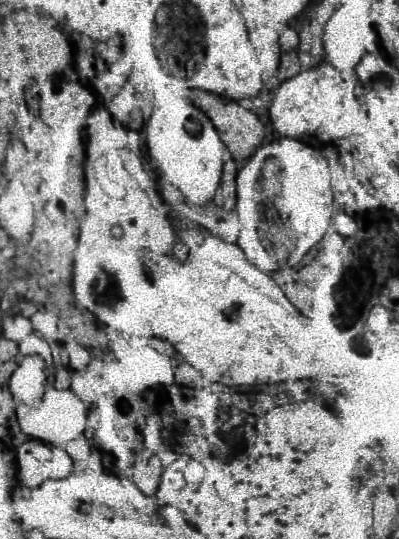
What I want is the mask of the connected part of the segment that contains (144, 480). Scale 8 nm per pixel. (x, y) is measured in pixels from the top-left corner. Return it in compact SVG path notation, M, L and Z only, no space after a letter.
M154 458L152 464L148 460L140 460L134 466L134 484L138 484L142 492L152 496L160 488L160 474L162 474L162 462L158 458Z

